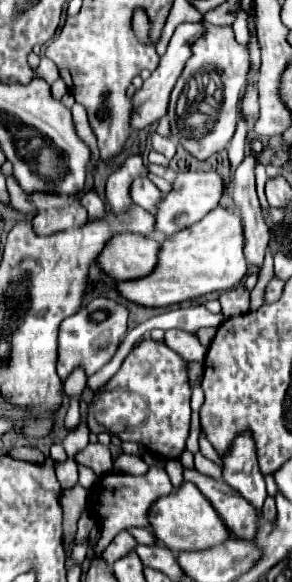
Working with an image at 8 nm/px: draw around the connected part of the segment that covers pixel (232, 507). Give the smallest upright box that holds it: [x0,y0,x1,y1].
[184,469,258,541]

